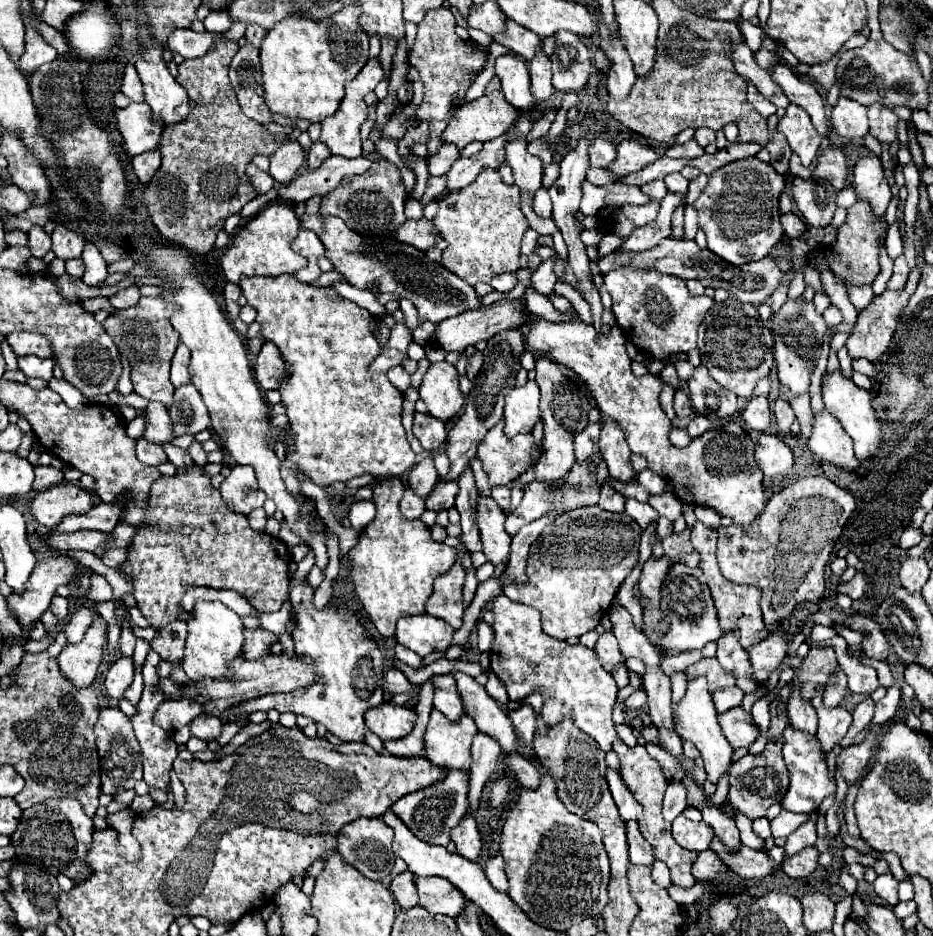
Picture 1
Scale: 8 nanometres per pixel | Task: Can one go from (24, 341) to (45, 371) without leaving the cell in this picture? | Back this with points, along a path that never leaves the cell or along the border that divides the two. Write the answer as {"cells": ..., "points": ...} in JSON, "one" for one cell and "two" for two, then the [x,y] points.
{"cells":"two","points":[[18,357],[34,355],[38,358],[43,359],[55,359]]}

